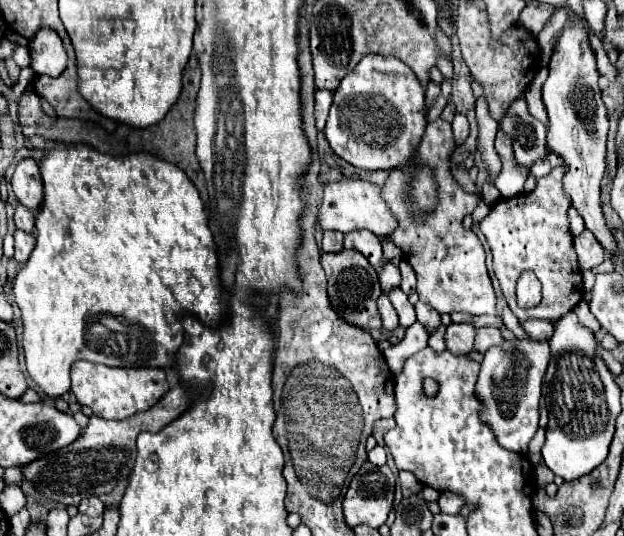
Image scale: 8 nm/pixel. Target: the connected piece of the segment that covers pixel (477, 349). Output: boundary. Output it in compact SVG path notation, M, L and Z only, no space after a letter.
M479 327L477 335L475 335L475 347L469 353L471 361L481 361L483 353L491 347L491 345L501 345L503 335L499 333L497 327Z

